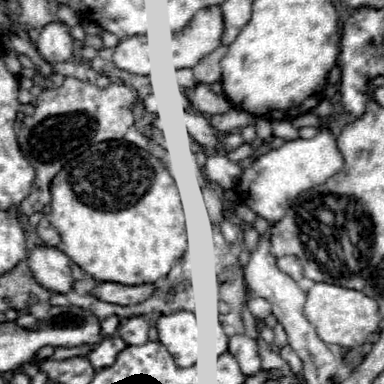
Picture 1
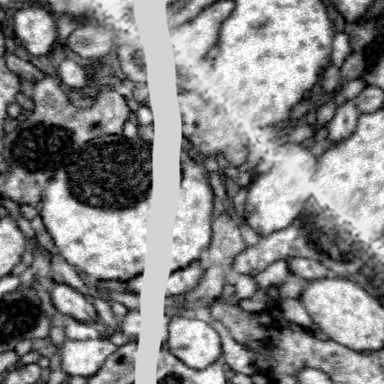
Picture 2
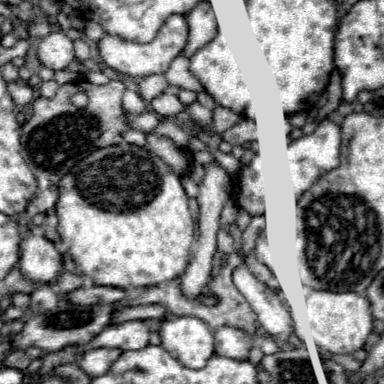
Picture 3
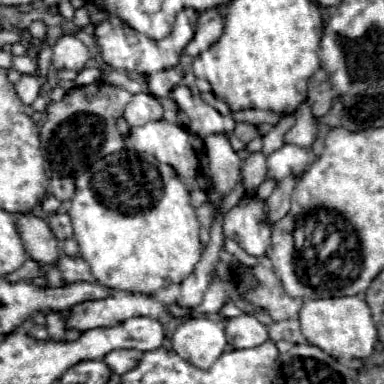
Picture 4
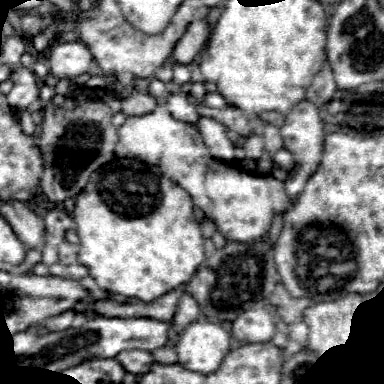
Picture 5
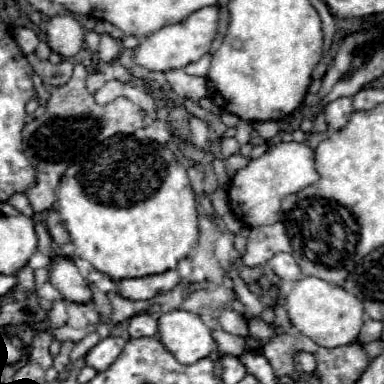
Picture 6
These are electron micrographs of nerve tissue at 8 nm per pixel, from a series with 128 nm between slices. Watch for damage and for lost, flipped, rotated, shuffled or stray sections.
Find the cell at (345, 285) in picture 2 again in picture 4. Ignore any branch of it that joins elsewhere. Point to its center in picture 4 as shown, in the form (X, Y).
(344, 327)

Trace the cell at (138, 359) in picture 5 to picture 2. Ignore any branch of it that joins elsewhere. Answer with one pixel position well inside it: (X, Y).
(83, 357)

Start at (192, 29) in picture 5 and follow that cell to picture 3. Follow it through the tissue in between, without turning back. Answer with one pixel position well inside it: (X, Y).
(202, 21)

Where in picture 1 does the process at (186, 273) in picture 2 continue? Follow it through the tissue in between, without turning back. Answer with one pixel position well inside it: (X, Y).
(111, 293)

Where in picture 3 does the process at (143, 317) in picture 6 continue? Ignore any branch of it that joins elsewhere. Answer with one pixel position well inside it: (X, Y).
(132, 335)

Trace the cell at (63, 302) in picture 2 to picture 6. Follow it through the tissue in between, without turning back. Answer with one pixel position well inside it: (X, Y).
(64, 277)

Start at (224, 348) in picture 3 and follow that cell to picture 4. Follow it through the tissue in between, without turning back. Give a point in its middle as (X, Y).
(246, 332)

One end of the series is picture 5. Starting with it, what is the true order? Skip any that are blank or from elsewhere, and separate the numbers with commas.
5, 4, 3, 1, 6, 2

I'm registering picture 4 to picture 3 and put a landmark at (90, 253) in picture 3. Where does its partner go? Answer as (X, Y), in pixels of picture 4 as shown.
(97, 251)

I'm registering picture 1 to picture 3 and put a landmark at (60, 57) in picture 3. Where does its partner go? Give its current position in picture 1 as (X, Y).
(60, 56)

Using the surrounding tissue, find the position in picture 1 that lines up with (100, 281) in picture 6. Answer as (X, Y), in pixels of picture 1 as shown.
(92, 282)

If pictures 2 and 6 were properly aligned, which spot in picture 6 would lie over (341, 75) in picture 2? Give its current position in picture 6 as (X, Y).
(334, 79)

